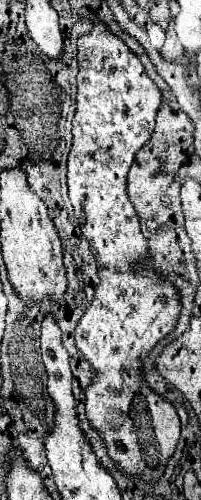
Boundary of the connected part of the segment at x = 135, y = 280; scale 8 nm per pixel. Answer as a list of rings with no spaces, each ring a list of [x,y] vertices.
[[[94,20],[92,30],[78,38],[78,66],[78,102],[76,116],[72,120],[74,142],[68,154],[68,196],[80,222],[80,230],[100,262],[102,278],[88,312],[84,312],[76,328],[76,346],[96,370],[94,382],[86,388],[86,418],[102,436],[108,456],[122,474],[156,484],[176,450],[180,420],[174,406],[148,388],[146,380],[140,376],[140,368],[148,352],[176,326],[180,294],[176,286],[164,282],[148,264],[150,254],[146,238],[140,232],[138,214],[126,192],[126,176],[134,162],[134,154],[150,140],[154,132],[154,118],[162,104],[162,92],[144,72],[140,58],[118,36],[114,36],[102,20]]]

